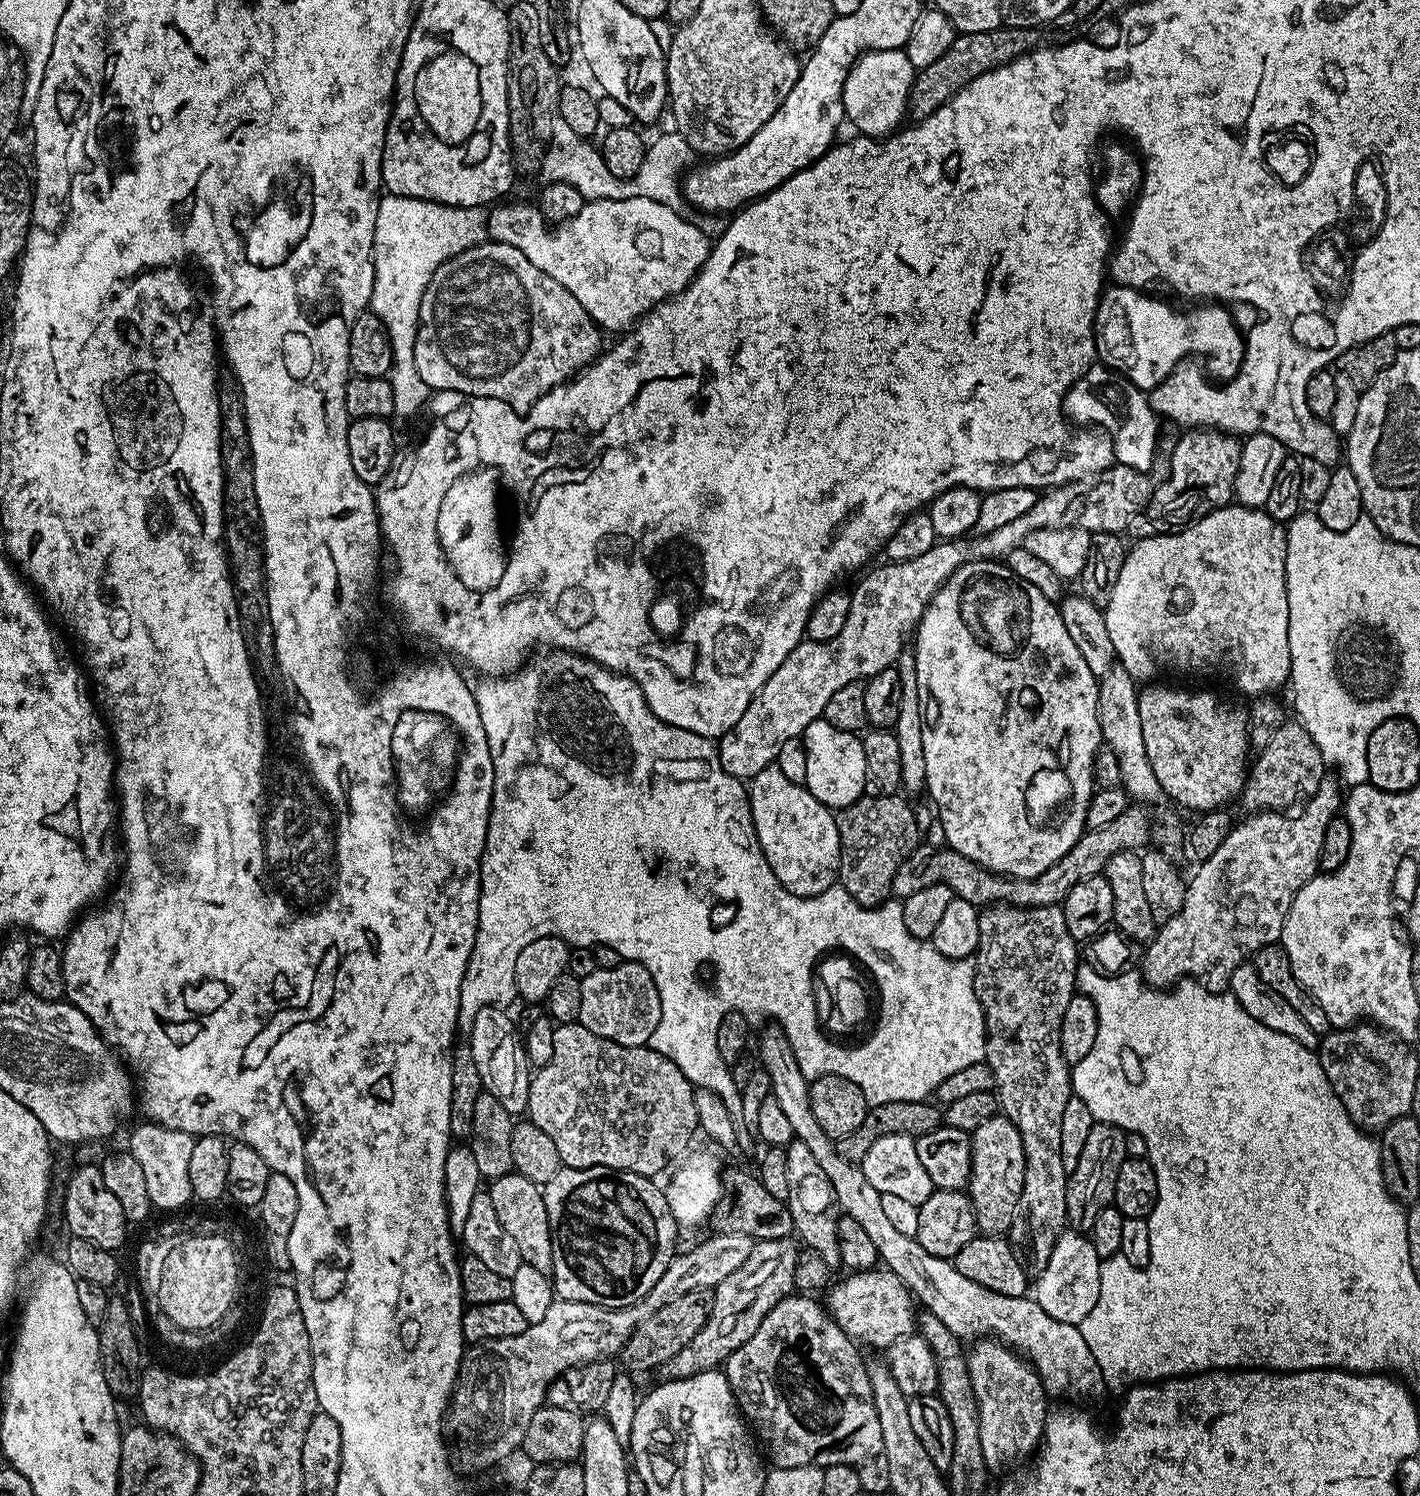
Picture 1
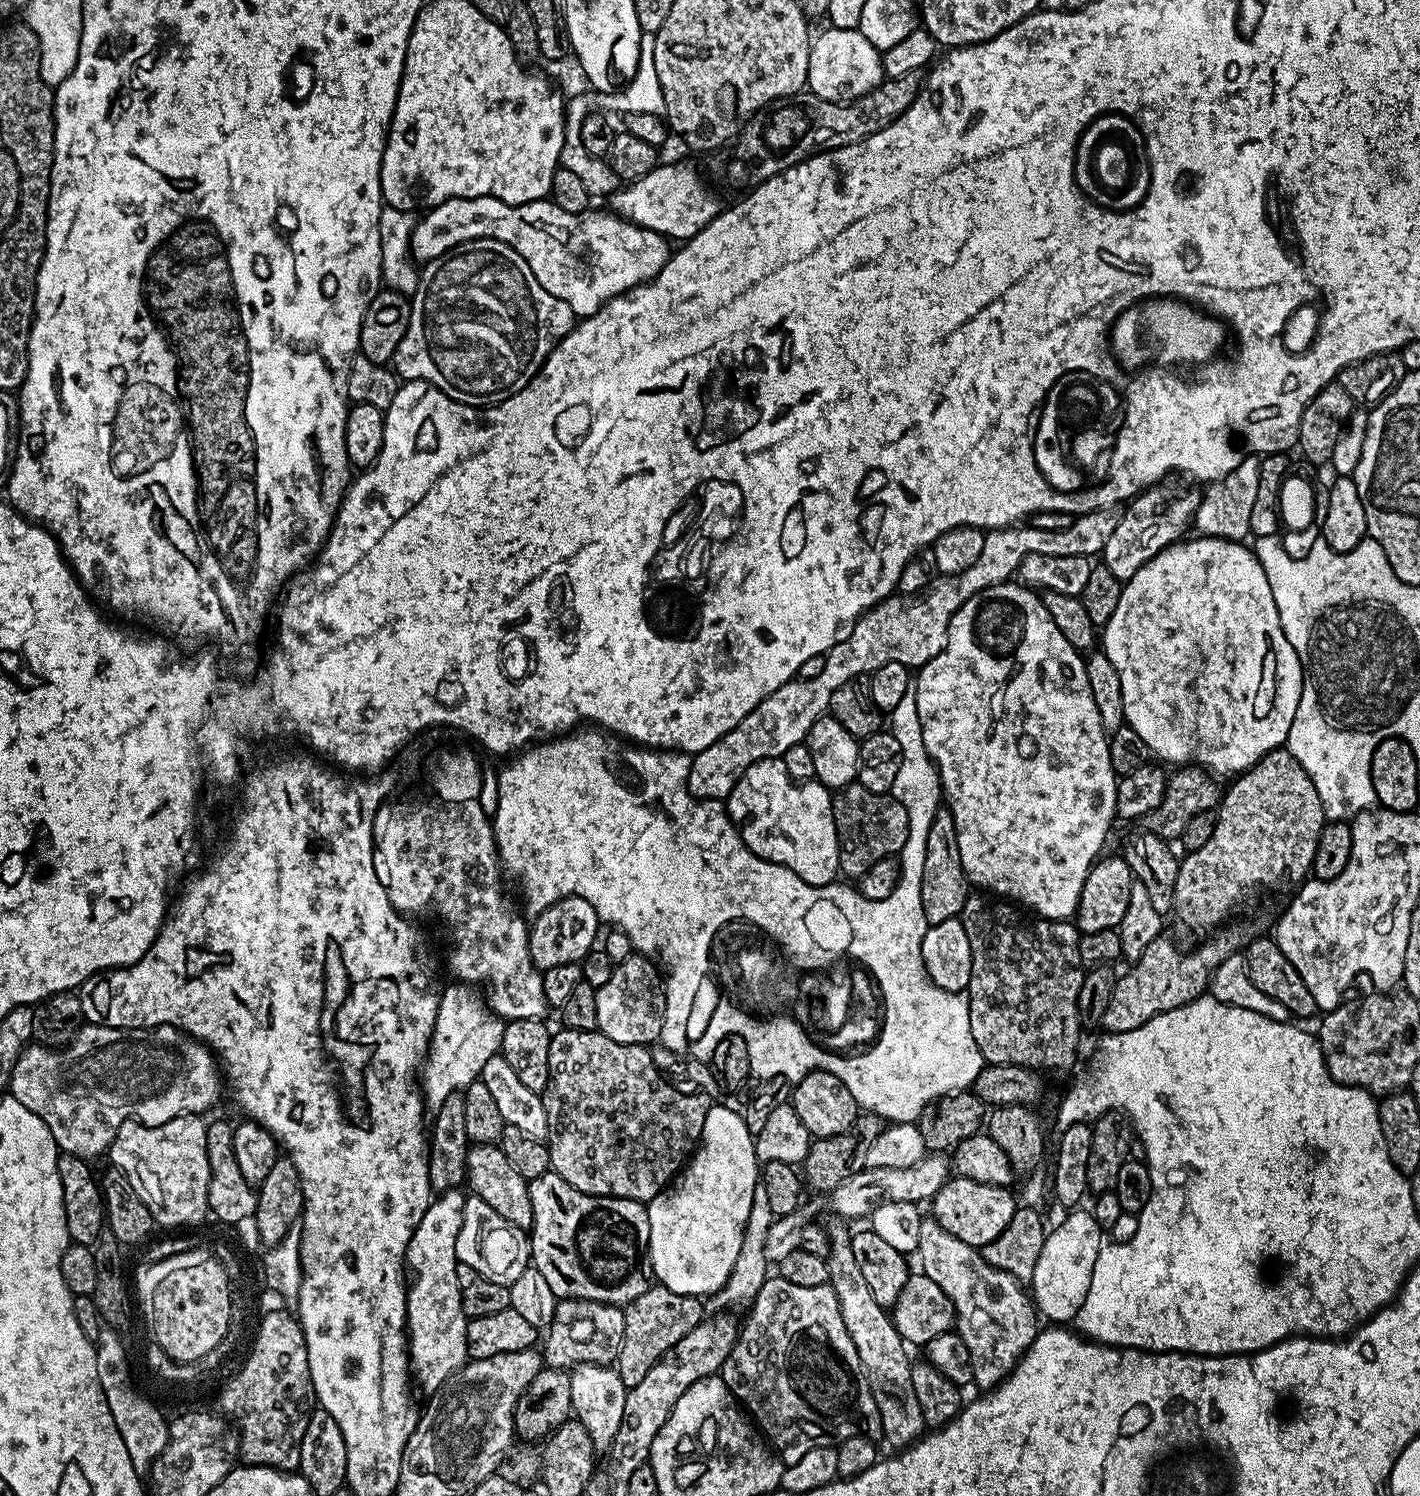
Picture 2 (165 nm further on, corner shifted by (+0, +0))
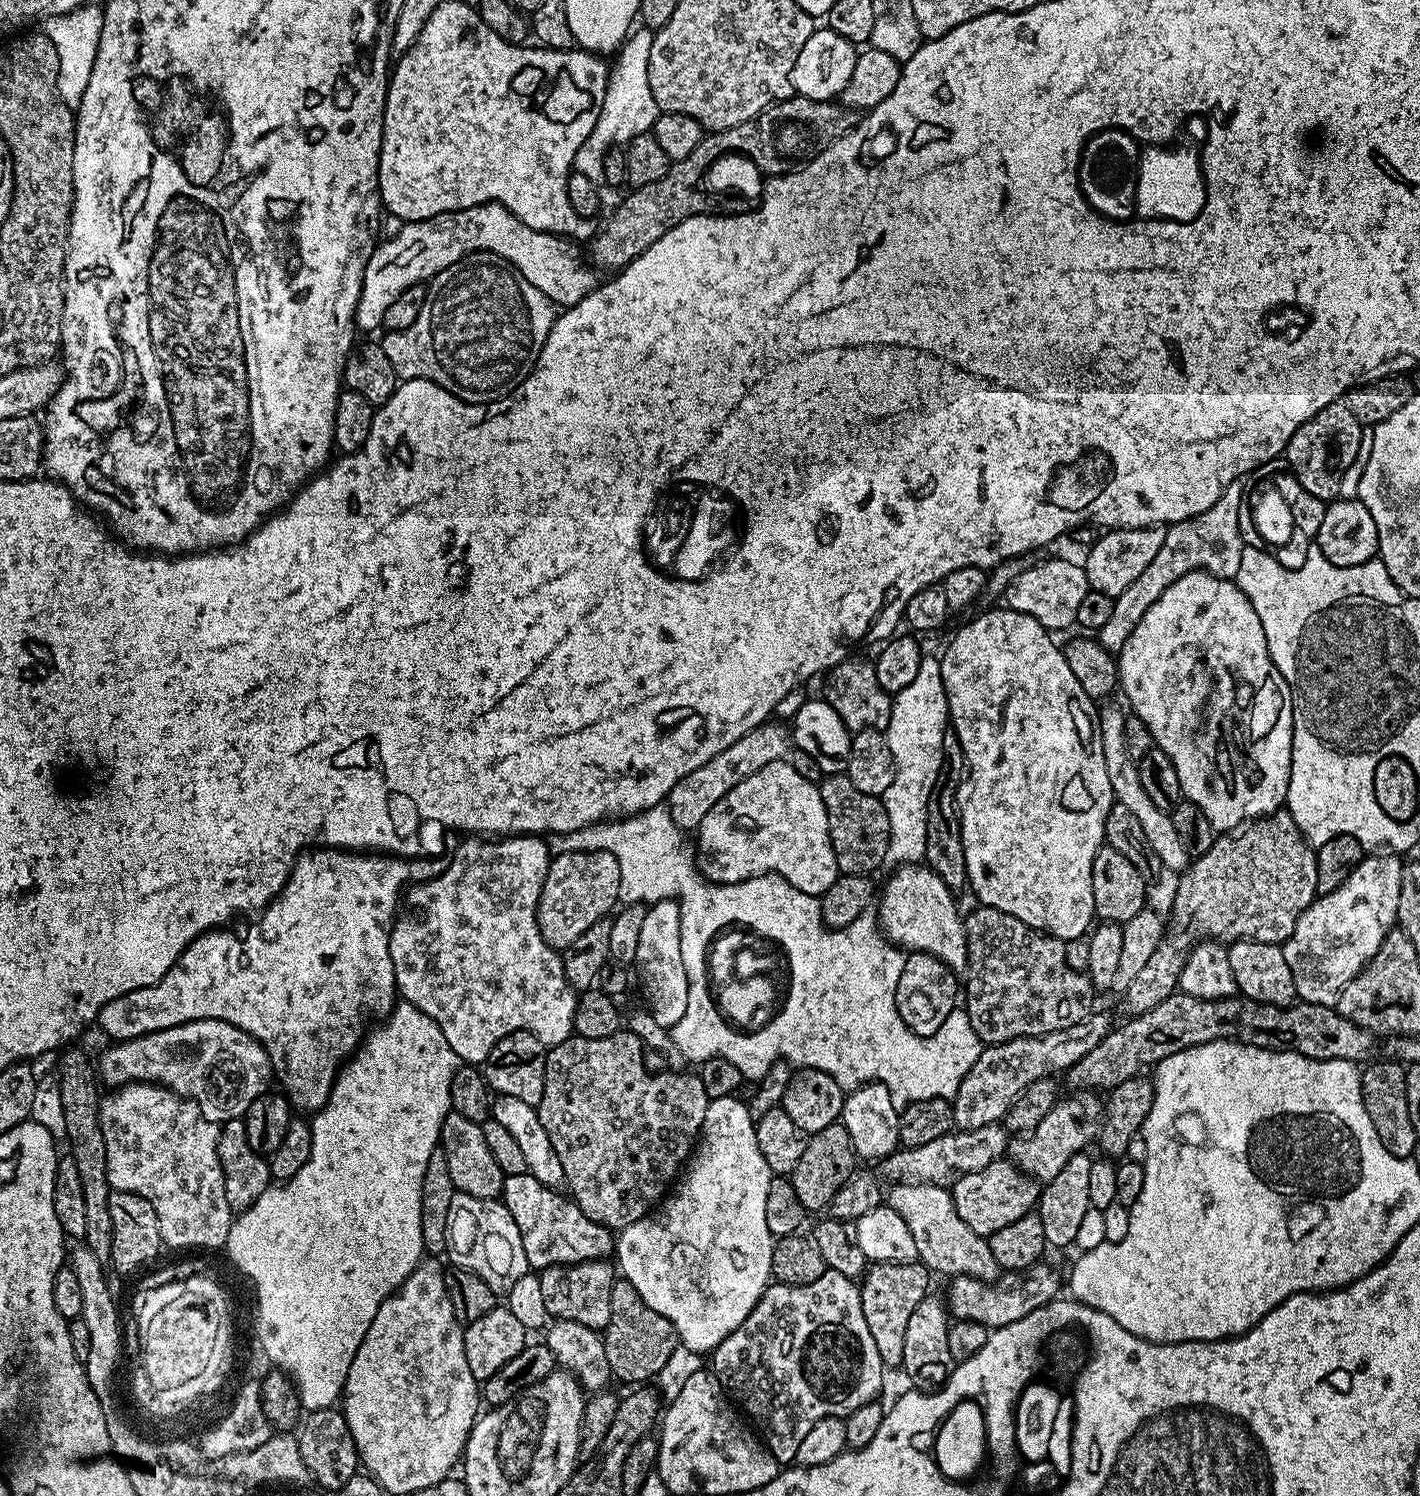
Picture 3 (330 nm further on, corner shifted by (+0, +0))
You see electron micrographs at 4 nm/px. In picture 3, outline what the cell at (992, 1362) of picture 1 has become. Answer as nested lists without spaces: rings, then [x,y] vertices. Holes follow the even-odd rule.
[[[896,1182],[893,1184],[896,1185],[886,1192],[886,1204],[900,1215],[902,1222],[906,1222],[910,1234],[914,1234],[914,1246],[919,1263],[933,1273],[941,1272],[944,1278],[973,1276],[979,1280],[992,1282],[1001,1275],[1002,1269],[994,1258],[994,1254],[990,1254],[987,1239],[974,1234],[974,1230],[970,1230],[970,1226],[966,1226],[966,1222],[962,1222],[962,1218],[958,1218],[958,1210],[954,1210],[952,1194],[947,1187],[919,1182]]]

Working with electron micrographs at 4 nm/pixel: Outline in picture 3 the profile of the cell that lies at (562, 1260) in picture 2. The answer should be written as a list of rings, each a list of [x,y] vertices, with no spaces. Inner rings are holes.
[[[528,1171],[504,1177],[502,1203],[510,1210],[522,1234],[529,1269],[543,1270],[555,1264],[577,1264],[583,1260],[602,1260],[614,1252],[613,1229],[586,1218],[575,1200],[548,1188]]]

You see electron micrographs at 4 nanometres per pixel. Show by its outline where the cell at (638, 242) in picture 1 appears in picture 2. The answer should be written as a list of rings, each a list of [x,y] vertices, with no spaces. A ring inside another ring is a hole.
[[[493,196],[447,200],[437,208],[427,209],[415,221],[410,255],[416,262],[438,260],[451,248],[456,248],[468,240],[497,240],[510,246],[510,250],[522,254],[530,270],[534,270],[534,278],[538,278],[540,285],[550,290],[554,298],[562,298],[562,302],[570,306],[570,310],[577,318],[592,316],[615,296],[621,296],[622,293],[640,284],[647,284],[658,275],[662,266],[666,266],[670,255],[670,244],[665,237],[654,230],[646,230],[642,226],[631,224],[623,216],[617,216],[611,211],[592,210],[578,218],[574,214],[566,214],[566,210],[562,210],[548,198],[535,200],[529,204],[507,204]]]

